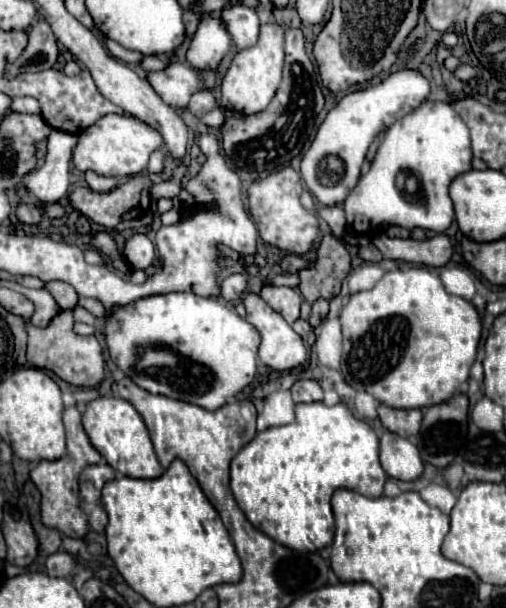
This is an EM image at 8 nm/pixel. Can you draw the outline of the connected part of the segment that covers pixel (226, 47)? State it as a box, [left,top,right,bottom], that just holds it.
[187,16,231,70]

